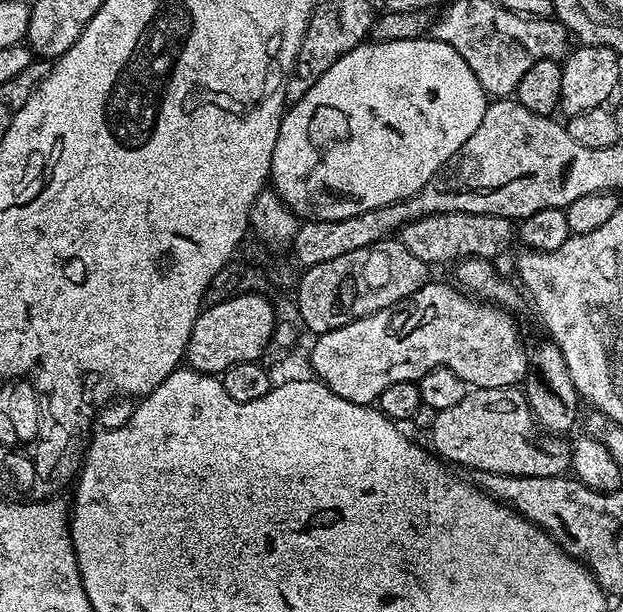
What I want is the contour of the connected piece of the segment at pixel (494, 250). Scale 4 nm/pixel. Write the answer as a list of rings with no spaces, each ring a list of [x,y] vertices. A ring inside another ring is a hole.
[[[434,213],[410,221],[397,234],[398,241],[409,247],[411,254],[432,266],[443,265],[446,261],[455,263],[465,257],[480,257],[491,261],[501,256],[510,247],[511,241],[513,245],[516,237],[517,229],[512,218],[476,213]]]

